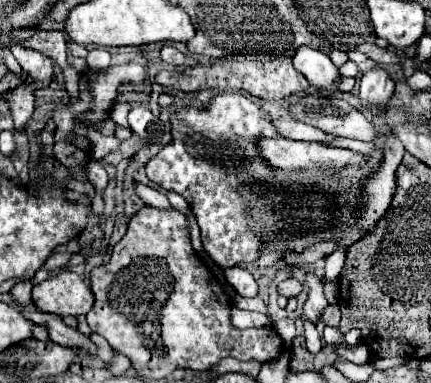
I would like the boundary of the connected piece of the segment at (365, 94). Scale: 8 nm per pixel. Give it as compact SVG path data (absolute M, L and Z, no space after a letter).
M371 70L361 76L359 100L363 106L385 106L395 90L395 82L385 70Z

